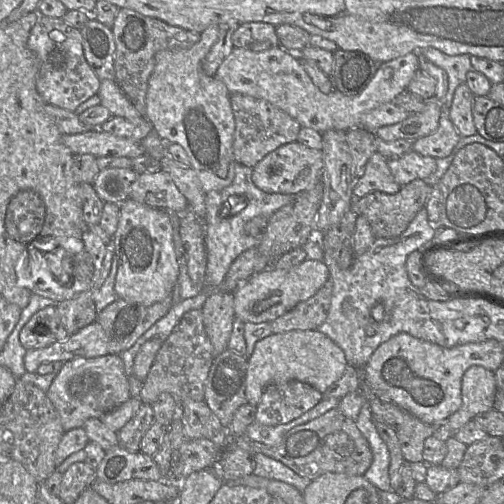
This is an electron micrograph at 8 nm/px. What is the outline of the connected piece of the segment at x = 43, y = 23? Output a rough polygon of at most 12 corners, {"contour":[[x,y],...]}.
{"contour":[[39,15],[27,47],[45,103],[74,111],[101,80],[79,29]]}

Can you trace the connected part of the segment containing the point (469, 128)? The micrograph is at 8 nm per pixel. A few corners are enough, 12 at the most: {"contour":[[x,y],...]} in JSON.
{"contour":[[466,83],[445,113],[462,137],[477,134],[474,97]]}

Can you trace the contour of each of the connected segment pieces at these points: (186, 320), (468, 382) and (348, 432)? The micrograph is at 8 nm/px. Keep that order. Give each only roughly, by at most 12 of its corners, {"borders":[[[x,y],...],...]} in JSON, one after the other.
{"borders":[[[202,310],[185,313],[140,390],[152,405],[204,401],[213,346]],[[471,366],[462,406],[449,417],[455,433],[494,409],[495,372]],[[338,408],[288,431],[262,453],[312,481],[363,476],[373,462],[354,420]]]}

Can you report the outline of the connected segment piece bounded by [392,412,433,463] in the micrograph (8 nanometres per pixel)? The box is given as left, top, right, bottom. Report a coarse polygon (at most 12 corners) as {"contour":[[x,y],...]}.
{"contour":[[408,412],[394,428],[405,461],[423,462],[432,425]]}

